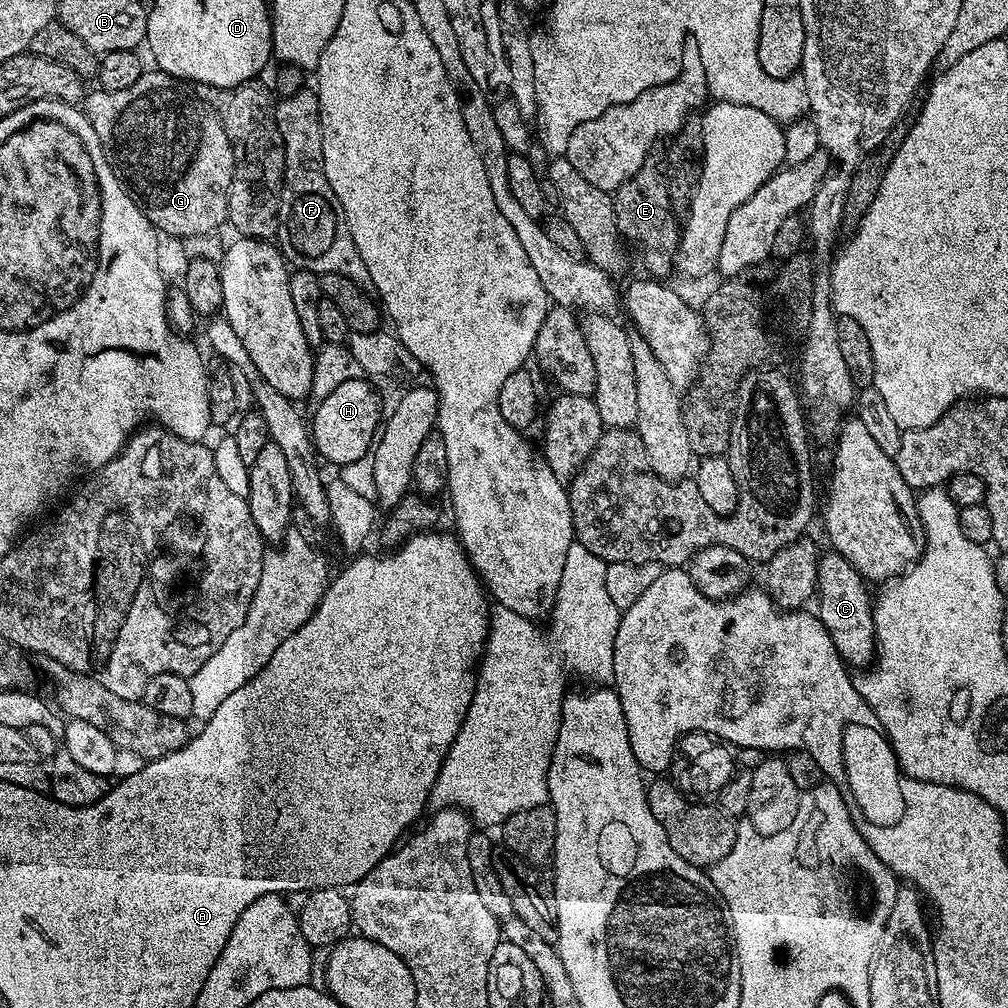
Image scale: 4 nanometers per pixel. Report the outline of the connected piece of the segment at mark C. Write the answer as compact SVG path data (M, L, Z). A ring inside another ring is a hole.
M828 550L817 562L817 584L814 595L815 611L822 626L830 634L845 665L856 670L864 670L876 659L876 631L874 630L873 593L868 593L869 585L858 570L842 554Z

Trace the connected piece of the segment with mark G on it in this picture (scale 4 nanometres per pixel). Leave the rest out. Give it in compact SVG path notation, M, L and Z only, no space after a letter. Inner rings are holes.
M146 70L142 74L142 78L138 78L138 82L134 82L134 86L126 86L124 90L110 90L109 92L102 87L97 87L96 92L89 91L82 101L84 117L88 119L90 126L94 126L94 134L98 134L106 158L112 163L112 167L116 169L124 187L128 189L132 199L140 205L144 216L152 223L152 227L156 229L157 233L164 235L165 232L168 236L184 236L183 238L215 233L215 228L220 223L223 225L227 221L228 191L236 169L236 152L232 149L232 143L218 114L205 100L200 99L195 91L188 92L188 88L187 83L177 80L174 76L167 76L159 70Z

